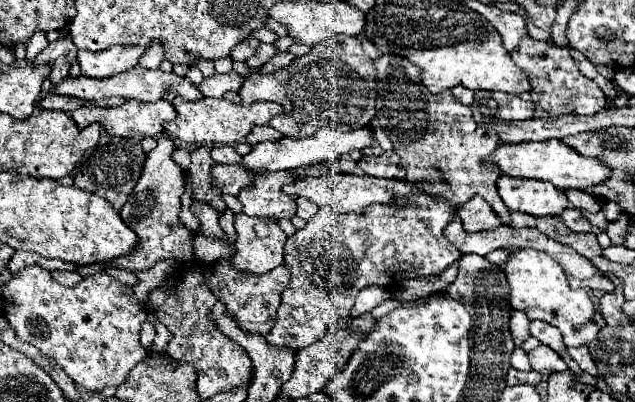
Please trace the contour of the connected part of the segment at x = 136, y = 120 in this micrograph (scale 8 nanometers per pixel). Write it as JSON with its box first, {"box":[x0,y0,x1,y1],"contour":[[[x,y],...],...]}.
{"box":[71,101,177,137],"contour":[[[125,101],[123,105],[119,107],[113,107],[113,109],[101,109],[101,107],[95,107],[95,105],[87,105],[87,107],[81,107],[77,111],[71,113],[71,117],[75,119],[75,123],[83,129],[91,123],[99,123],[103,125],[103,129],[113,135],[113,137],[155,137],[163,131],[163,125],[165,121],[171,121],[177,117],[177,111],[175,107],[169,103],[169,101],[157,101],[157,103],[141,103],[141,101]]]}

